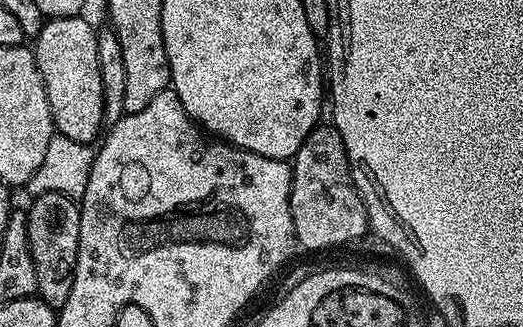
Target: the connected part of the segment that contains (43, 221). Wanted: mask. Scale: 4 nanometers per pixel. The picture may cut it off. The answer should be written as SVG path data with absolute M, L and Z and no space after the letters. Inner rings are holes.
M60 193L36 195L29 202L30 207L25 208L26 228L28 229L28 245L36 269L36 285L38 286L36 295L37 298L43 299L49 307L57 309L64 305L64 301L68 301L68 293L72 293L72 281L80 245L80 207L75 200Z

